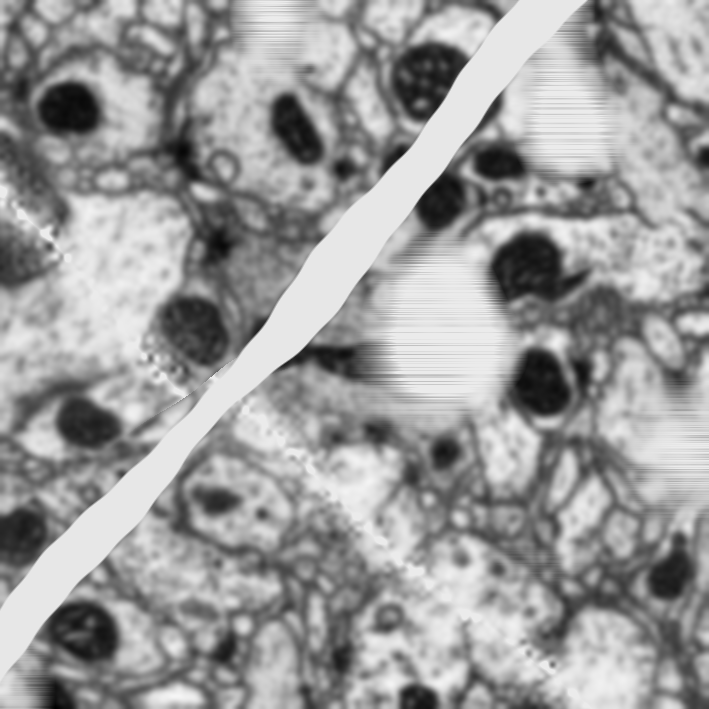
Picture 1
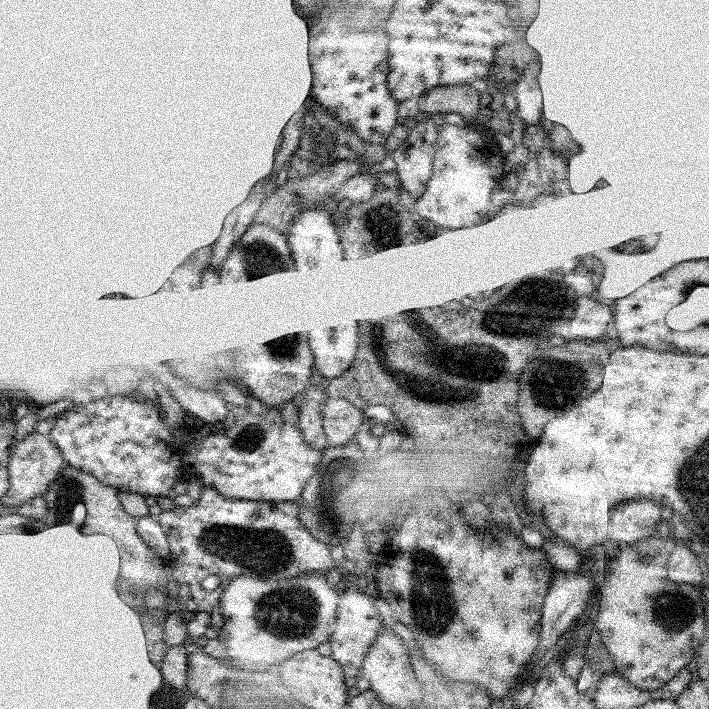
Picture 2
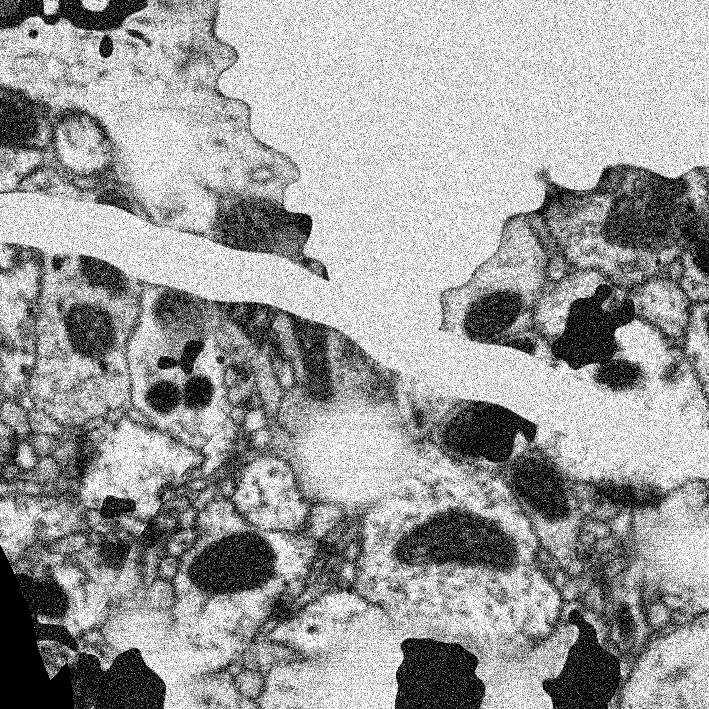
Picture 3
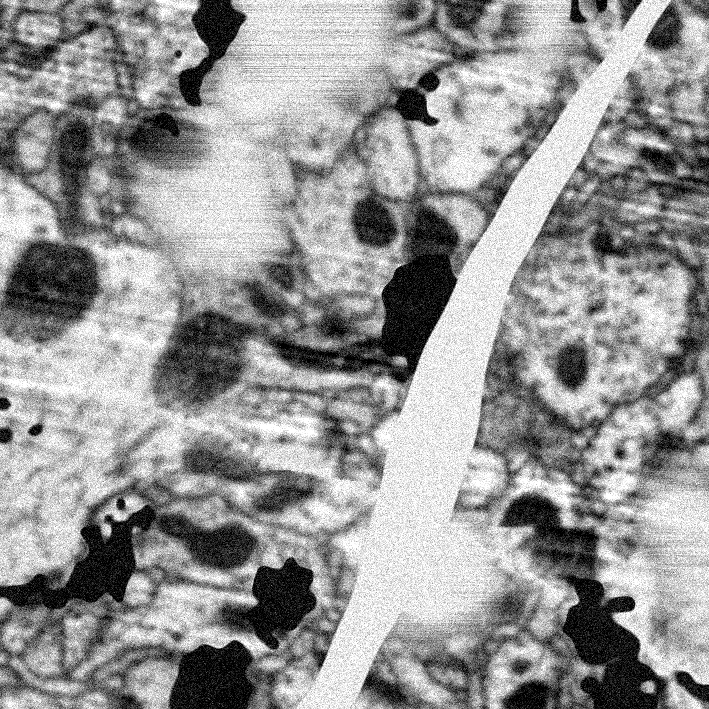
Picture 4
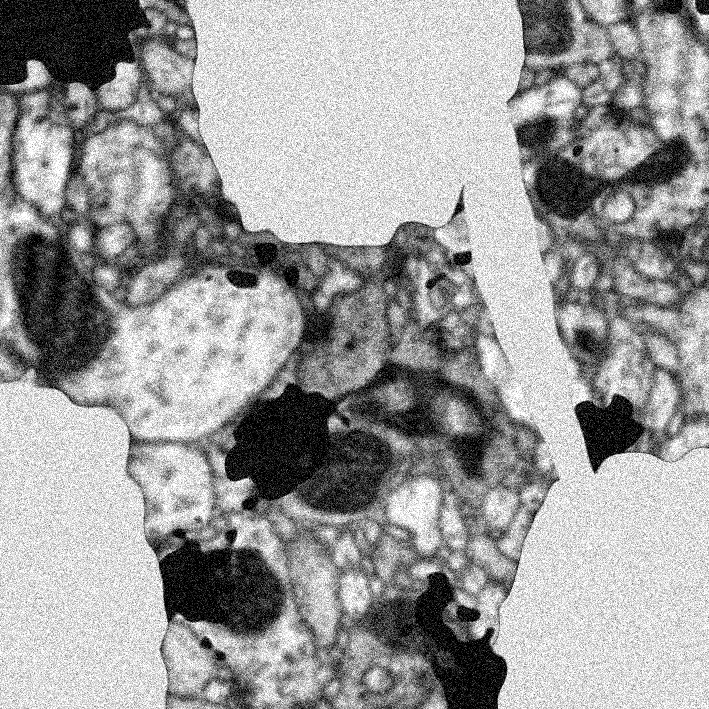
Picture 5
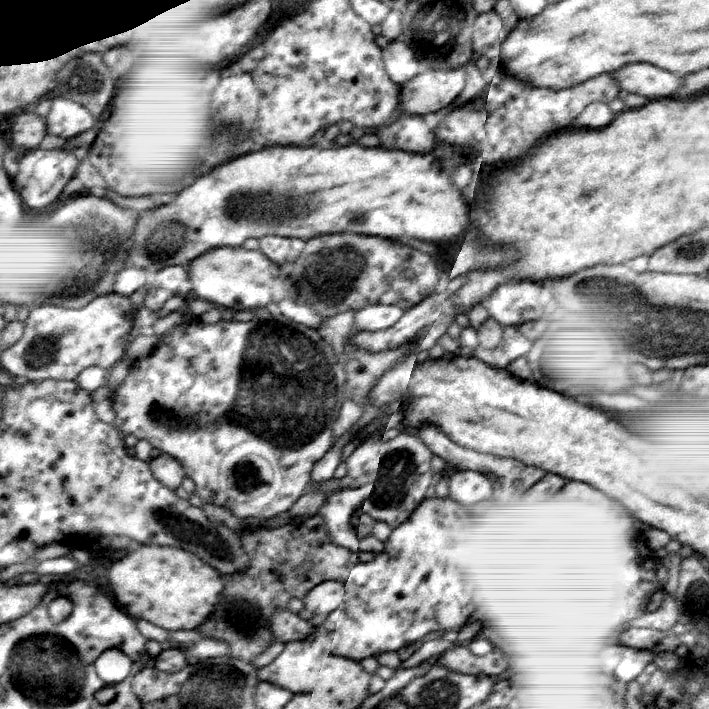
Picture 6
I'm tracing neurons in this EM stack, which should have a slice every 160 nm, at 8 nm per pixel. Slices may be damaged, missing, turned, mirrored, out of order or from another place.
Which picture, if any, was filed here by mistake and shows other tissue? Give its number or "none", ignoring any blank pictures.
6

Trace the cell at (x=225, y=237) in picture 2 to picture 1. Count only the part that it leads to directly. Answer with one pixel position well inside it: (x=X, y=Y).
(x=566, y=474)

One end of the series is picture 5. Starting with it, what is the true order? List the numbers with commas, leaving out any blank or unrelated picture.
5, 2, 1, 3, 4

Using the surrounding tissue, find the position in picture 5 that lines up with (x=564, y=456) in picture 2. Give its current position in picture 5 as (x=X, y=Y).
(x=247, y=353)

